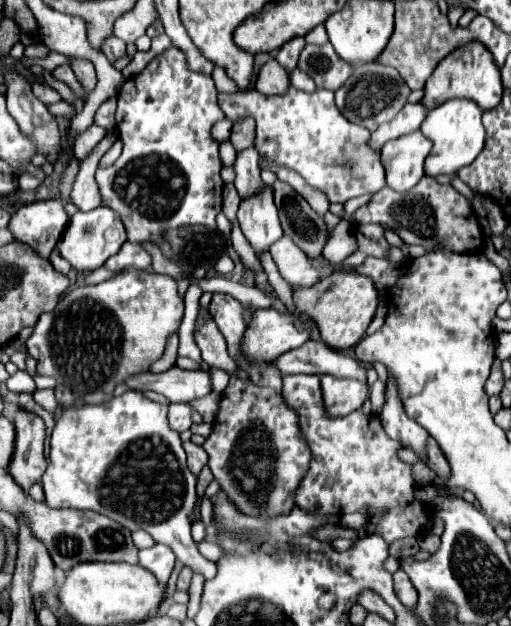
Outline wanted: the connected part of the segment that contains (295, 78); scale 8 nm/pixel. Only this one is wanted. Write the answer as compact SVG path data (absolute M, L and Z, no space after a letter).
M294 70L290 74L290 82L296 90L302 90L302 92L316 92L316 84L310 80L310 76L304 76L304 72L300 70Z

